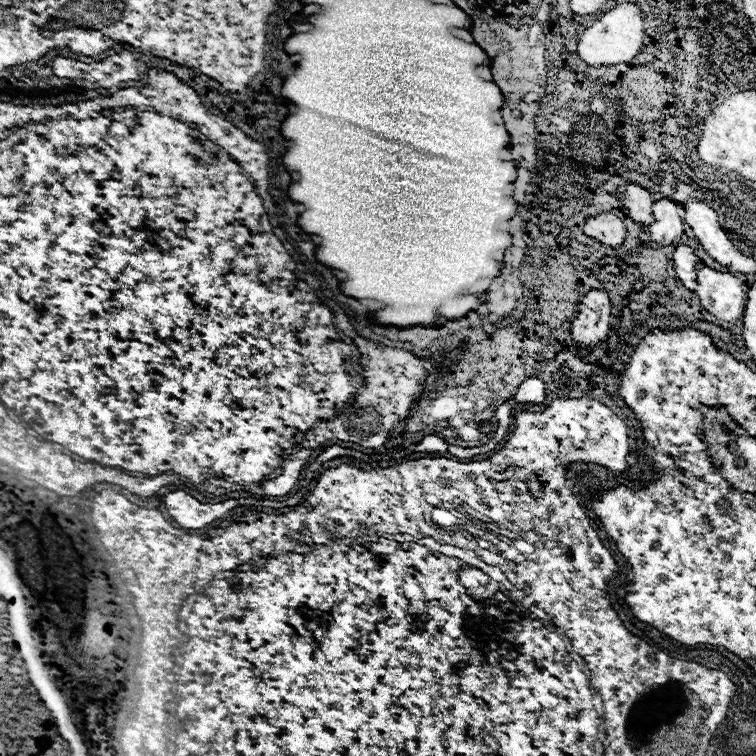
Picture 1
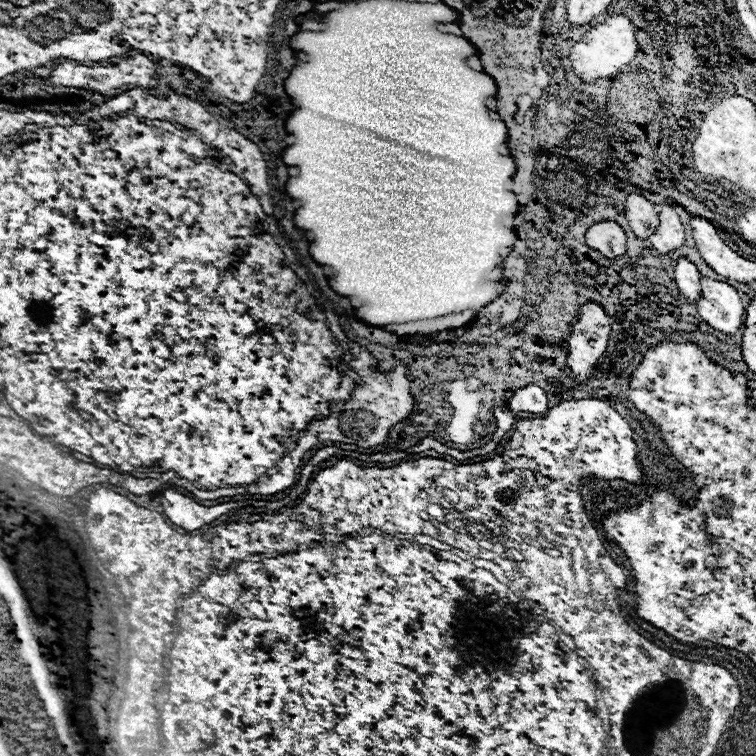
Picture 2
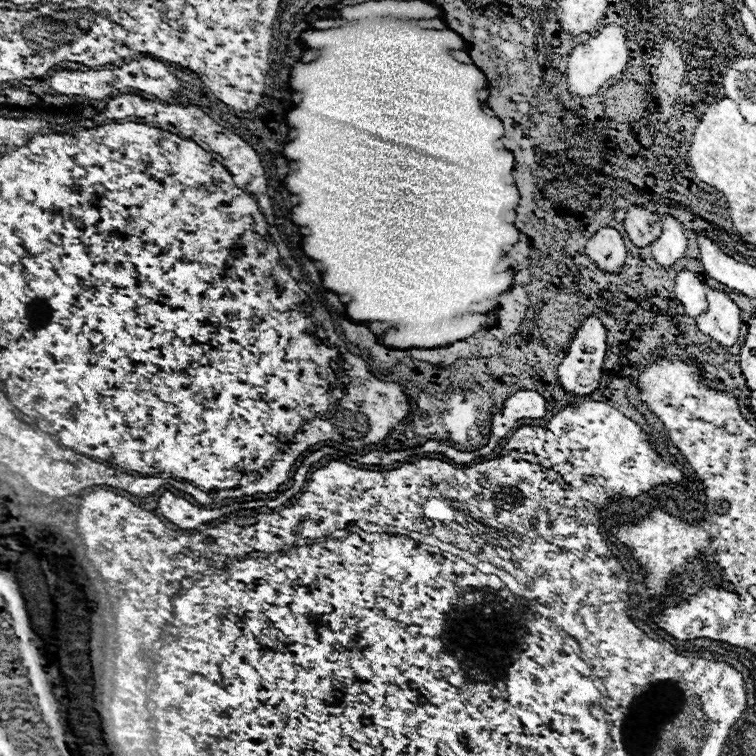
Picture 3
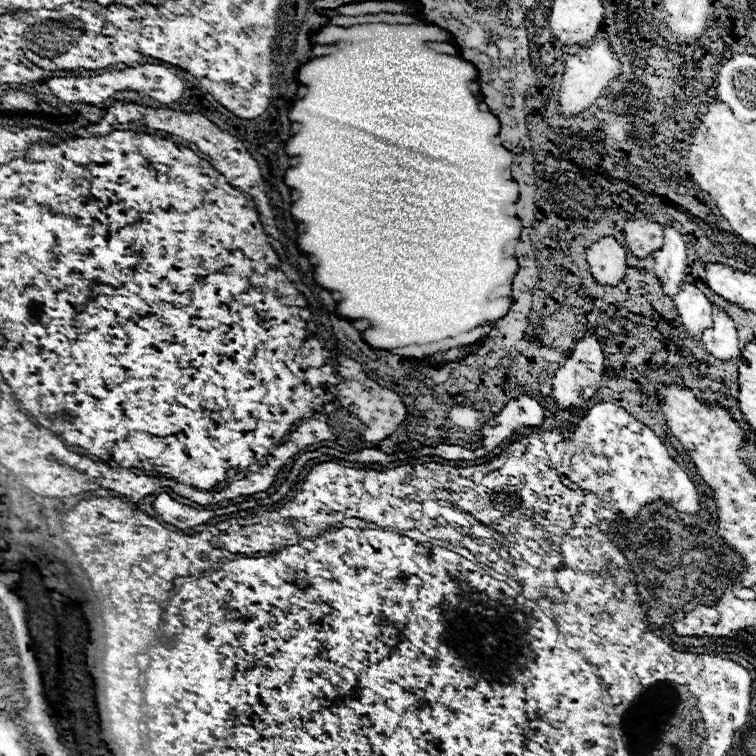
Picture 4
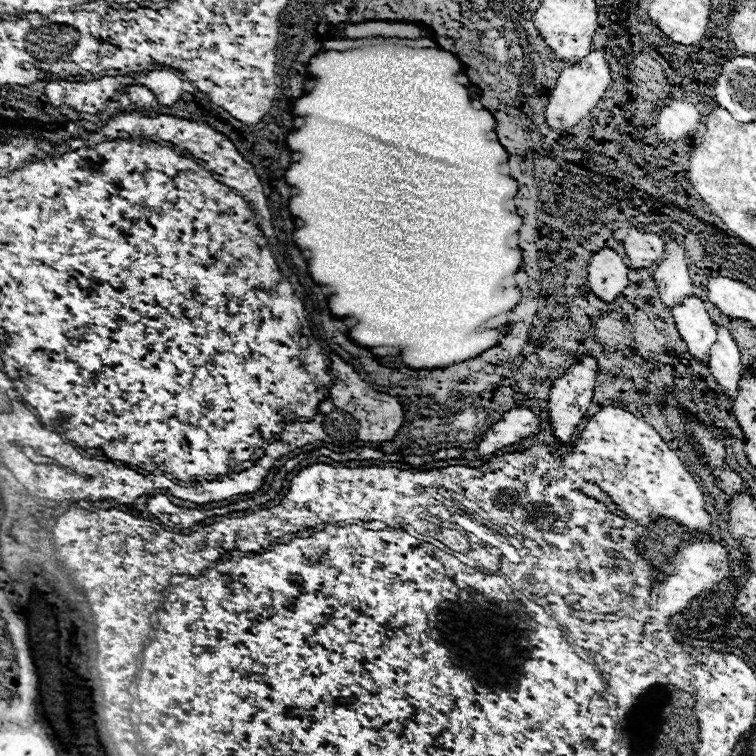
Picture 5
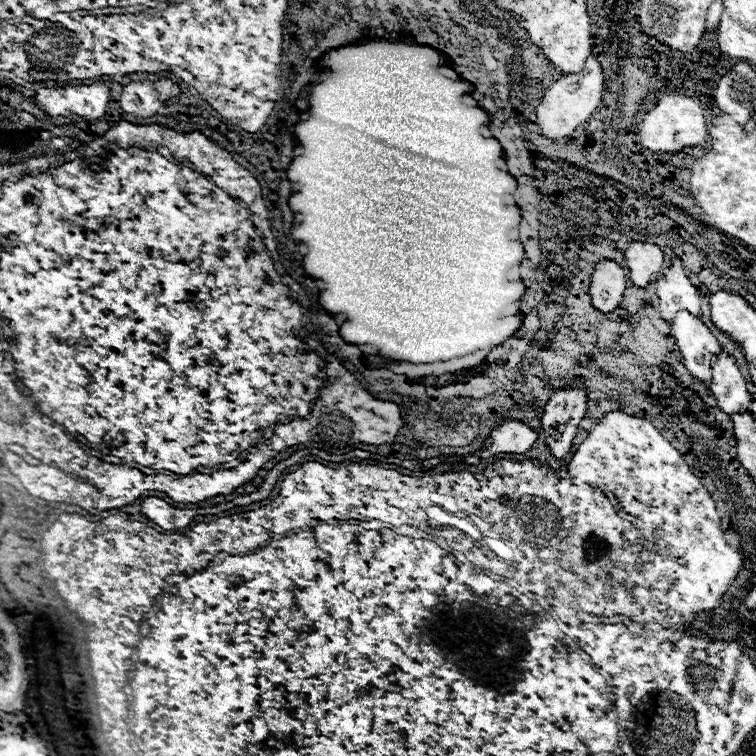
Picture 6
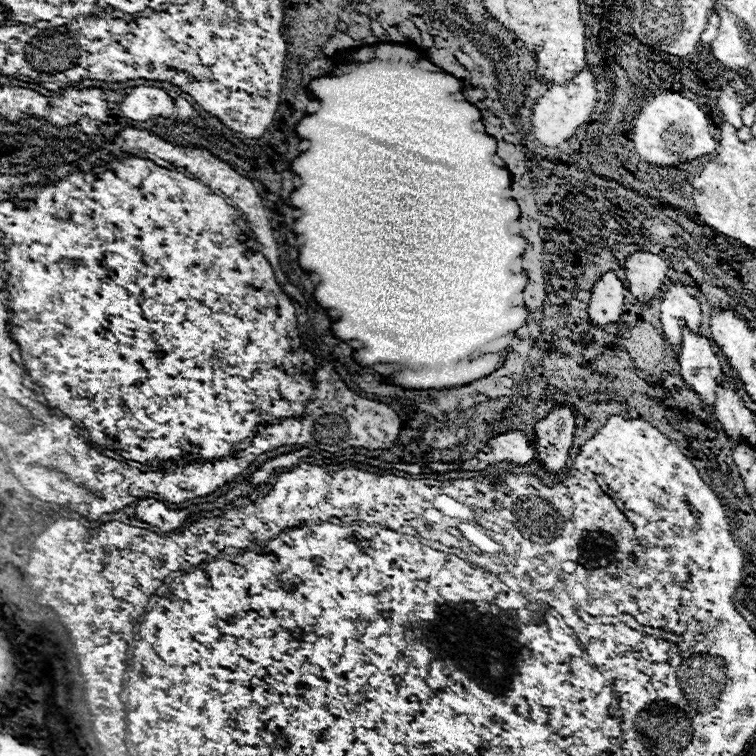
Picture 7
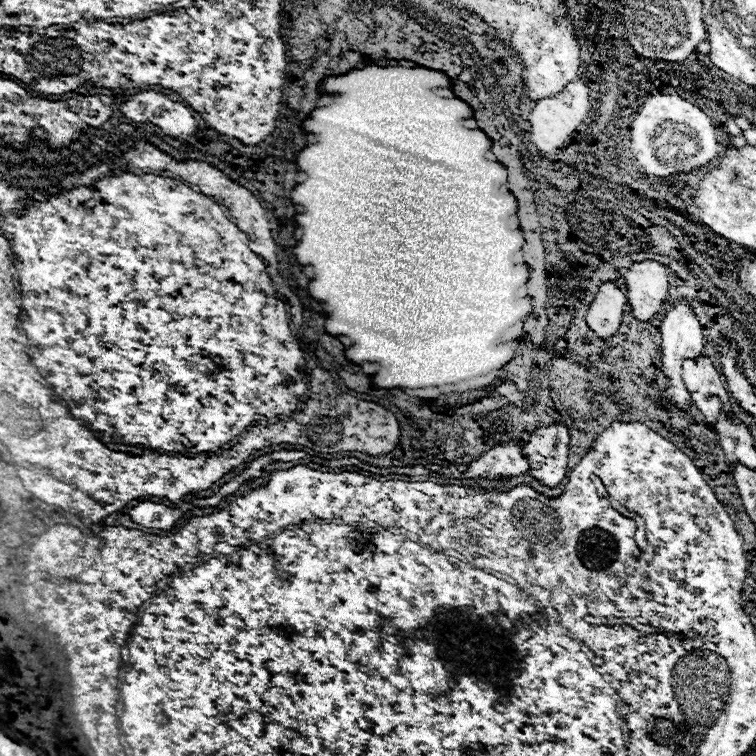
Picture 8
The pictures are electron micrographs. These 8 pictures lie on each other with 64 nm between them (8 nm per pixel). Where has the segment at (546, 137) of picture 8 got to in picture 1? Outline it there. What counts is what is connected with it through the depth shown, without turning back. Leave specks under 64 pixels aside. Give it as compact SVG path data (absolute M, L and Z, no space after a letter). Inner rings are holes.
M622 2L616 4L612 10L604 12L596 22L592 22L590 28L584 30L584 34L578 40L578 52L580 58L588 64L618 64L618 62L630 62L642 48L644 38L644 16L636 2Z

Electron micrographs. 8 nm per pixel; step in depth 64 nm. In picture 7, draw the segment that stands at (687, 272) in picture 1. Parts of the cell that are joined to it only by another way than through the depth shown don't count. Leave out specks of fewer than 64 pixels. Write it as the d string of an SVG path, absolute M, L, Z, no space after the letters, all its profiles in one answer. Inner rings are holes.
M682 322L682 350L680 364L684 382L690 384L708 404L714 404L716 386L720 384L720 358L714 354L710 338L694 334Z

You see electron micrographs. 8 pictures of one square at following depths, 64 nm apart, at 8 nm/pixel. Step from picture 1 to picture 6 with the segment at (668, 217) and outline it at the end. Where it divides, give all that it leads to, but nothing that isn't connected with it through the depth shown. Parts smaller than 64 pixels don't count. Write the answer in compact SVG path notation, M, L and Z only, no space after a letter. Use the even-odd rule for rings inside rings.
M676 254L670 258L670 266L658 276L656 292L660 298L662 318L668 322L672 322L678 310L700 314L700 296L684 272L684 262Z

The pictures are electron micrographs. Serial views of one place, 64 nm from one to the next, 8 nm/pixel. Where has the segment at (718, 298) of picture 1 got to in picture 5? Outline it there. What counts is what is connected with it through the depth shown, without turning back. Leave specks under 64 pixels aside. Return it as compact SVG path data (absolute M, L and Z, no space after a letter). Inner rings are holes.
M716 326L718 340L710 348L710 368L718 384L734 400L738 392L738 378L742 372L740 350L732 338L732 332L726 326Z

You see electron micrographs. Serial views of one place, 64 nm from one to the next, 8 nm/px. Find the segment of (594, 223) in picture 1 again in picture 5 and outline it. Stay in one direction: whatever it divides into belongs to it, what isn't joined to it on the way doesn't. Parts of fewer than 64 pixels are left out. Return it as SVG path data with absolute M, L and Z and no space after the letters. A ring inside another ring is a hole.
M604 246L602 250L594 252L588 262L588 280L590 288L606 302L614 300L628 284L626 278L628 266L620 258L618 252Z

